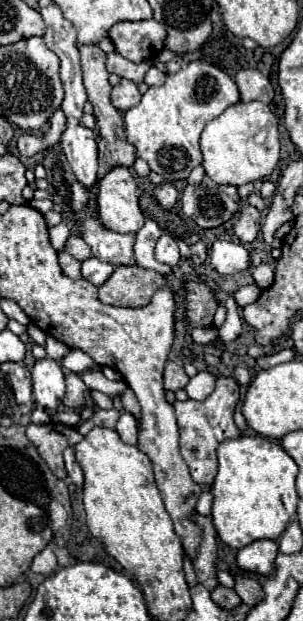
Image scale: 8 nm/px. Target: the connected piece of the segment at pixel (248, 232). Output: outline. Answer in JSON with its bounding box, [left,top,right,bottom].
[233,206,261,242]

